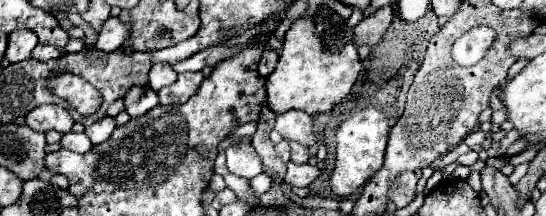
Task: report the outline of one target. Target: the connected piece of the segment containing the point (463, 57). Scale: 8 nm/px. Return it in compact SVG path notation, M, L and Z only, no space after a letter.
M490 27L470 29L454 43L454 47L452 47L454 61L464 67L478 63L484 57L486 49L492 45L492 41L494 41L494 31Z

